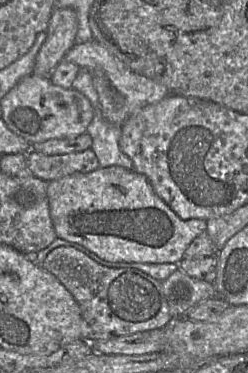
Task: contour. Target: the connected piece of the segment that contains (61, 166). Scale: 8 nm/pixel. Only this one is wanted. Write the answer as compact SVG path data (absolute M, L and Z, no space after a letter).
M91 149L57 155L45 155L31 150L26 154L31 174L47 182L100 168L98 158Z

